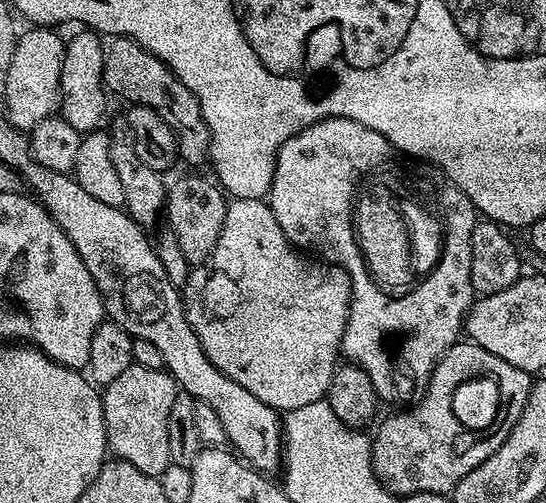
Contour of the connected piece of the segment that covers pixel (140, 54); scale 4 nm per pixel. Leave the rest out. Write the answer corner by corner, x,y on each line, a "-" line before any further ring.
126,35
110,38
105,43
105,60
103,61
105,85
110,92
113,91
121,99
126,99
126,104
155,109
163,121
177,134
177,153
180,162
205,163
209,149
209,130
203,117
203,109
199,109
199,101
179,77
166,63
159,61
143,45

